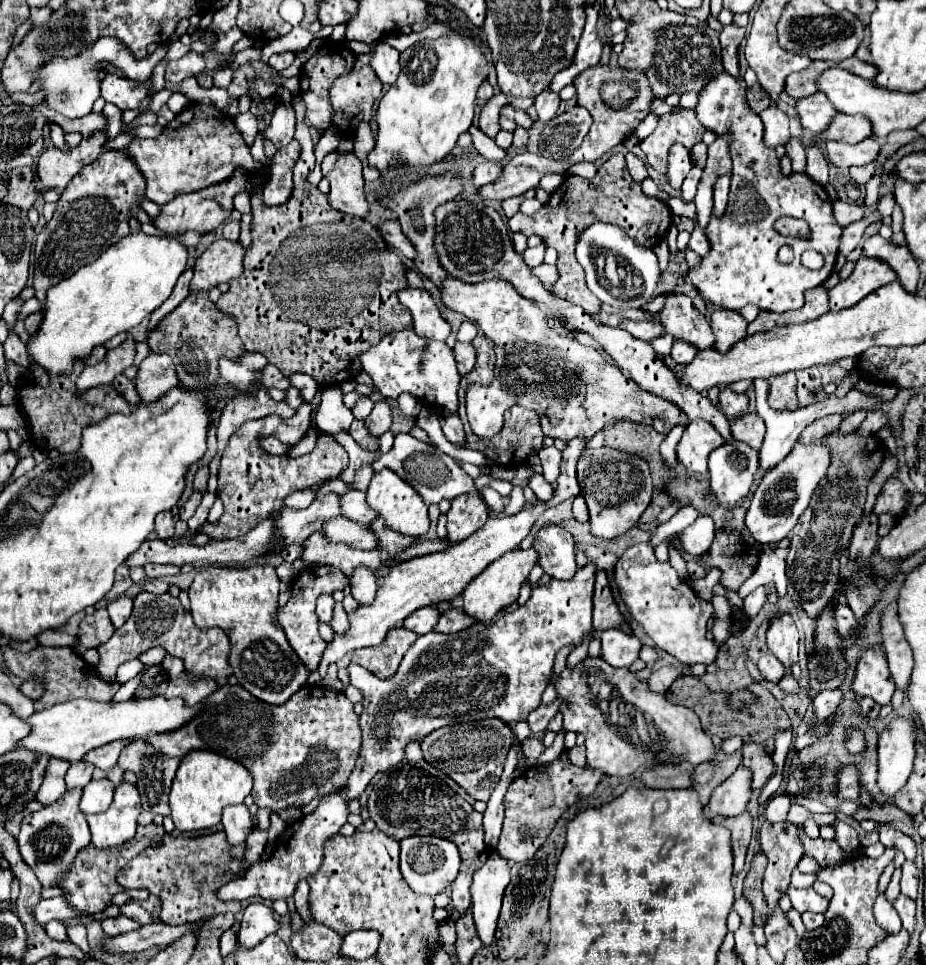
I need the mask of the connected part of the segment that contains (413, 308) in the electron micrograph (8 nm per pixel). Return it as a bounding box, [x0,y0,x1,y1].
[399,288,451,340]

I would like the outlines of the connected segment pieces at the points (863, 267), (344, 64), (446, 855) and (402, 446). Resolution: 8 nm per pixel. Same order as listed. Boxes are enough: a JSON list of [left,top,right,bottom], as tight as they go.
[[827,256,893,312],[301,40,355,128],[401,836,459,896],[373,434,475,504]]

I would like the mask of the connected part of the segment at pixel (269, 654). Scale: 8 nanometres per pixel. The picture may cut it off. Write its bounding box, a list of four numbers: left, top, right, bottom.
[191,566,311,704]

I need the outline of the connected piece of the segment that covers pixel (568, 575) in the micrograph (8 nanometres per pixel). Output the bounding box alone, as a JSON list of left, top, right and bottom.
[533,526,577,580]

